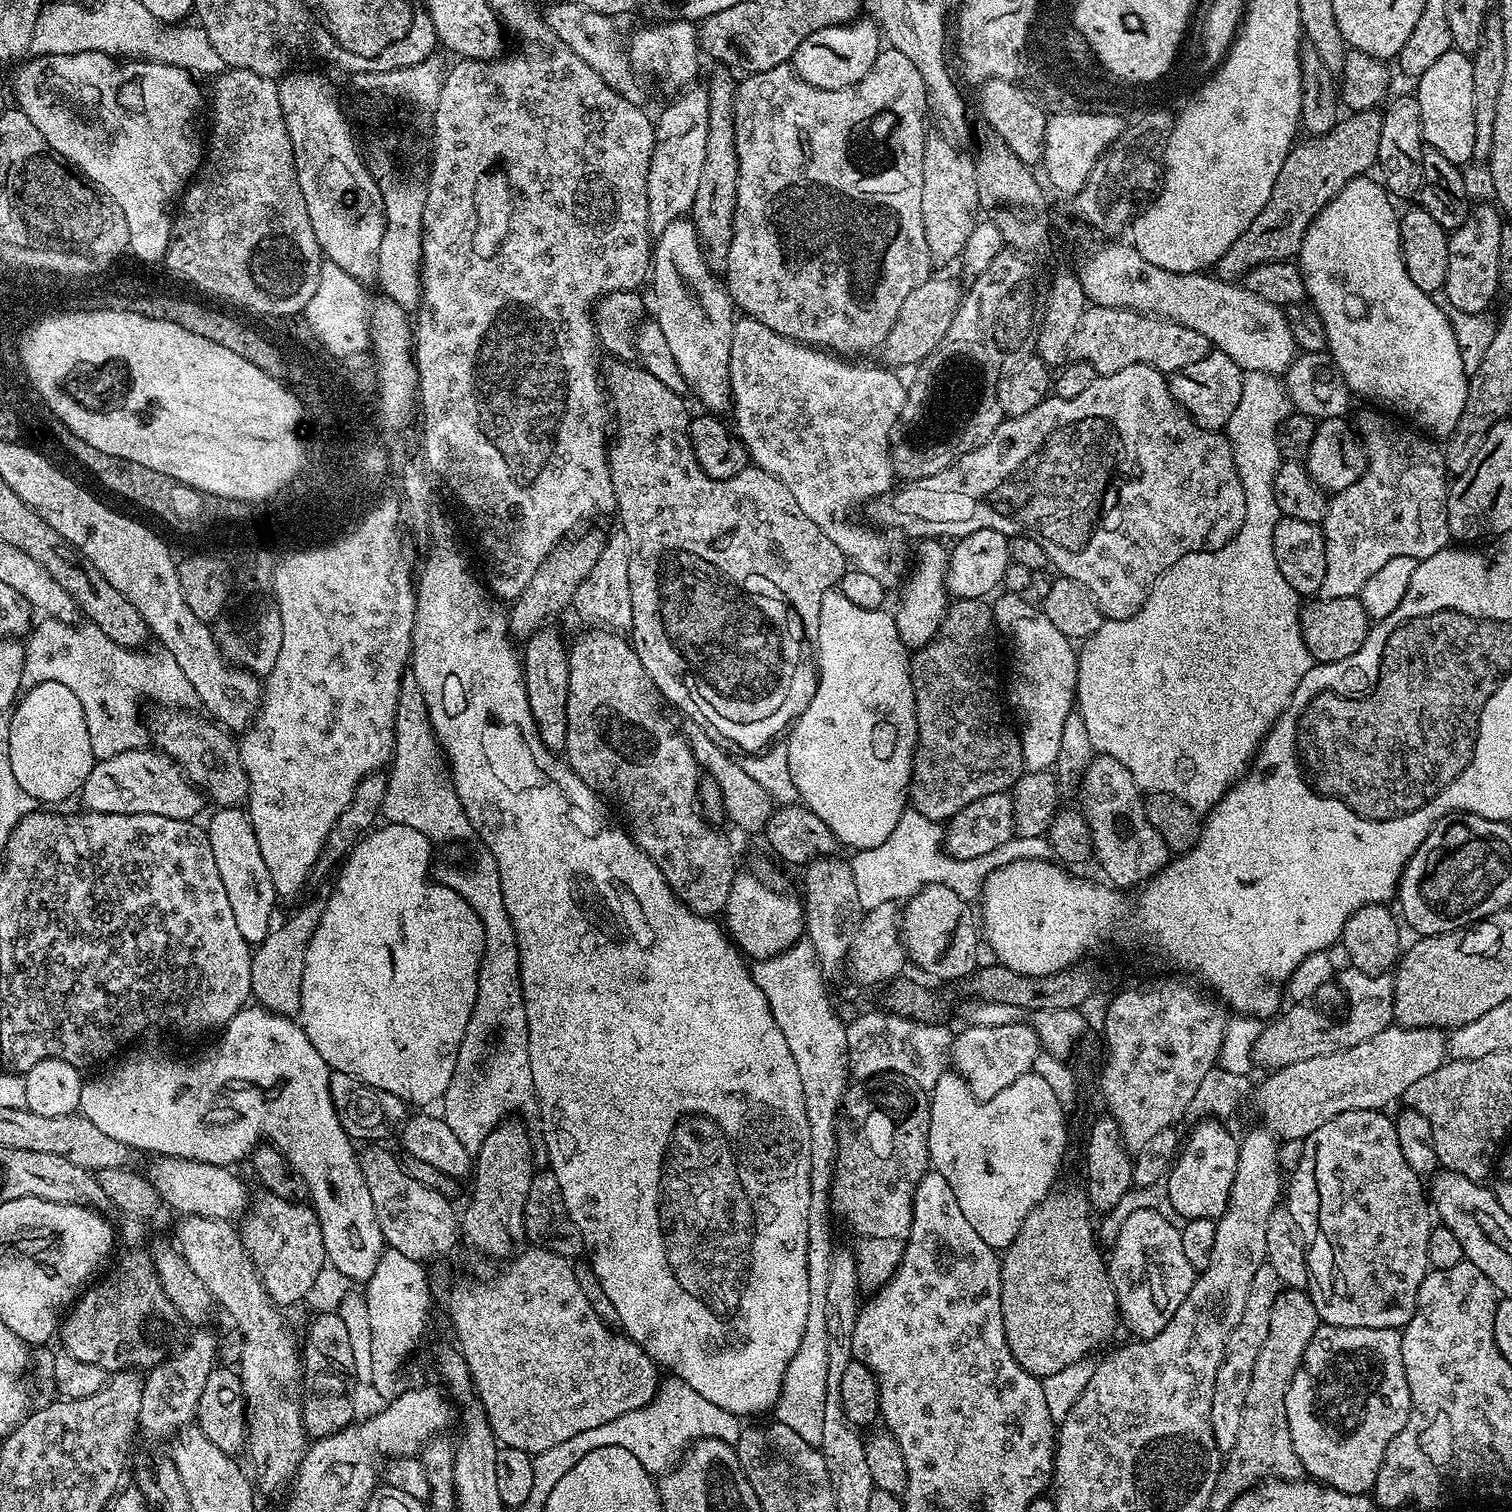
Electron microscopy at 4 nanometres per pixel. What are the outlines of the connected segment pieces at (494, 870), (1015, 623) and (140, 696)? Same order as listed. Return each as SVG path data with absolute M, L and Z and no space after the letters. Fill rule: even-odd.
M480 850L480 853L477 854L476 857L472 860L472 872L463 872L460 868L444 868L440 872L440 876L438 876L439 883L445 884L448 888L452 888L455 892L460 895L462 898L466 898L466 902L469 906L474 910L474 914L478 914L478 918L482 922L482 930L484 931L484 953L482 954L482 962L480 963L480 973L478 974L478 998L474 1002L474 1010L472 1011L472 1017L470 1018L470 1022L466 1026L466 1034L462 1038L462 1046L458 1050L458 1058L456 1059L456 1069L454 1070L454 1074L452 1075L452 1081L450 1082L450 1086L445 1090L442 1097L442 1105L444 1104L444 1112L442 1111L442 1119L446 1122L446 1126L450 1126L450 1130L454 1130L454 1135L458 1137L458 1142L462 1142L462 1146L466 1146L466 1150L471 1153L476 1153L477 1150L482 1146L482 1142L486 1142L486 1138L490 1135L490 1133L499 1125L503 1124L505 1120L509 1119L513 1114L520 1114L516 1112L528 1112L533 1111L534 1101L536 1099L536 1091L534 1090L534 1078L530 1074L530 1050L528 1049L528 1027L526 1026L526 1010L524 1009L524 995L522 994L522 990L520 989L520 955L518 954L518 938L514 934L514 922L510 922L510 914L506 914L506 902L502 902L502 882L500 881L500 875L498 874L498 866L494 862L494 858L487 850Z
M1012 592L999 596L991 605L992 618L997 629L1012 639L1013 668L1008 672L1006 704L1016 711L1025 769L1046 772L1055 765L1058 750L1062 750L1062 725L1076 704L1078 652L1073 641L1031 599L1023 600Z
M44 618L41 621L41 624L39 621L31 629L26 640L23 683L31 686L44 682L60 682L74 692L82 704L90 746L93 747L96 760L114 758L116 754L142 748L149 743L149 729L147 732L140 725L140 700L153 700L154 703L161 704L164 710L192 710L197 707L194 686L190 686L186 674L182 674L182 666L174 662L169 652L144 652L145 650L135 648L123 648L118 642L106 638L106 634L102 634L102 630L98 630L98 626L91 622L80 624L81 622L55 618Z

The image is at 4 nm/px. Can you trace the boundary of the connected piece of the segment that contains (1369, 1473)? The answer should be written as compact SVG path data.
M1321 1323L1306 1346L1304 1360L1290 1382L1290 1390L1286 1390L1290 1438L1305 1473L1334 1490L1359 1496L1375 1489L1386 1446L1390 1446L1398 1430L1406 1426L1411 1409L1406 1366L1402 1366L1400 1332L1394 1328L1339 1328Z

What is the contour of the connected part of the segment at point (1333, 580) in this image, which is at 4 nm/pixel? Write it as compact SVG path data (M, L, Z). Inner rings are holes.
M1372 411L1376 412L1360 416L1368 467L1352 486L1335 493L1324 509L1326 578L1322 578L1319 595L1325 600L1359 596L1370 574L1386 566L1390 558L1405 556L1419 562L1450 544L1447 524L1450 473L1444 465L1443 451L1435 448L1427 435L1387 420L1383 411Z

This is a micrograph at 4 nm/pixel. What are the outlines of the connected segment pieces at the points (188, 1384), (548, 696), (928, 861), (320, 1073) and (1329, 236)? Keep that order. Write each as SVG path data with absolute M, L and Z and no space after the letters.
M196 1330L196 1333L188 1340L188 1345L181 1350L177 1356L169 1355L167 1359L156 1365L155 1368L147 1369L146 1375L142 1380L142 1402L140 1403L140 1423L139 1431L144 1432L154 1439L160 1440L163 1436L167 1438L175 1437L181 1428L189 1427L196 1419L196 1411L198 1410L198 1398L202 1396L202 1389L206 1386L206 1378L210 1378L213 1368L217 1367L217 1341L212 1341L212 1336L208 1332L200 1332L204 1330Z
M543 626L527 637L522 646L522 667L526 696L530 702L530 712L538 726L542 742L553 750L563 750L568 742L566 734L566 698L570 694L569 649L564 648L560 632L552 626Z
M905 810L902 818L898 818L898 826L882 846L861 848L851 857L854 870L854 883L858 889L858 902L864 909L882 906L882 902L907 901L908 897L921 892L931 884L941 884L954 890L966 901L979 897L984 879L992 872L992 860L970 858L956 860L944 851L944 828L926 814L918 814Z
M245 1006L241 1008L238 1014L228 1024L225 1024L219 1033L220 1041L213 1046L209 1052L201 1054L197 1060L167 1060L164 1056L132 1056L129 1060L124 1060L121 1064L113 1063L109 1072L104 1072L101 1076L85 1079L80 1095L79 1111L102 1134L110 1134L110 1138L115 1138L122 1142L126 1147L133 1150L142 1148L161 1156L177 1156L187 1160L197 1160L203 1164L222 1164L225 1166L236 1166L239 1160L247 1161L252 1153L256 1151L261 1143L260 1136L269 1136L271 1147L280 1152L287 1158L292 1171L308 1187L310 1203L316 1210L316 1216L320 1219L322 1226L322 1242L324 1243L324 1254L326 1260L333 1263L334 1266L342 1272L352 1282L367 1282L374 1274L374 1268L378 1264L380 1255L385 1250L386 1243L383 1238L382 1230L379 1229L378 1218L375 1217L374 1204L371 1202L370 1192L366 1186L366 1179L363 1178L363 1170L360 1169L360 1156L354 1147L352 1137L346 1134L342 1122L338 1122L338 1114L334 1110L334 1102L330 1098L330 1069L328 1063L314 1050L314 1042L306 1038L303 1028L295 1019L279 1016L276 1012L267 1012L265 1008L259 1006Z
M1371 175L1359 176L1357 180L1351 180L1347 186L1338 193L1333 200L1327 204L1320 213L1312 220L1312 225L1306 230L1304 241L1300 247L1298 257L1298 267L1300 273L1304 275L1304 290L1311 307L1322 318L1328 347L1326 349L1332 361L1338 366L1342 378L1348 383L1349 389L1360 396L1365 396L1368 400L1373 400L1373 405L1381 409L1389 410L1393 408L1396 412L1401 412L1404 416L1409 416L1413 420L1413 425L1419 426L1425 433L1433 437L1447 437L1455 432L1458 422L1462 418L1462 410L1466 406L1466 394L1468 393L1469 375L1463 368L1463 360L1459 354L1458 342L1455 341L1454 330L1448 321L1446 313L1438 308L1432 301L1429 293L1418 290L1414 282L1410 282L1410 274L1406 274L1406 262L1400 253L1400 217L1398 208L1395 208L1393 197L1379 179L1371 180Z

